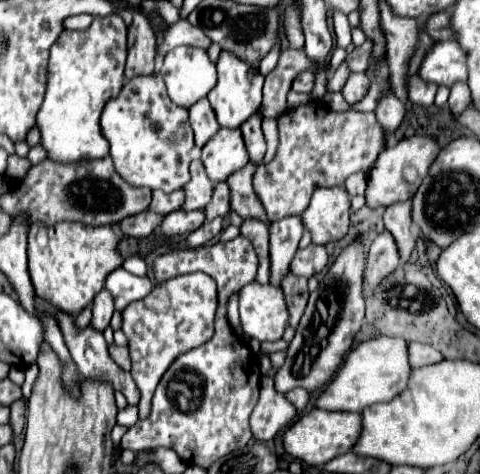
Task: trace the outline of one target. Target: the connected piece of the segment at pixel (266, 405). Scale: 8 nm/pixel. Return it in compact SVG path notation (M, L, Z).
M262 378L260 400L250 416L250 428L256 440L272 440L288 422L296 416L296 408L284 398L284 394L274 390L272 378Z

